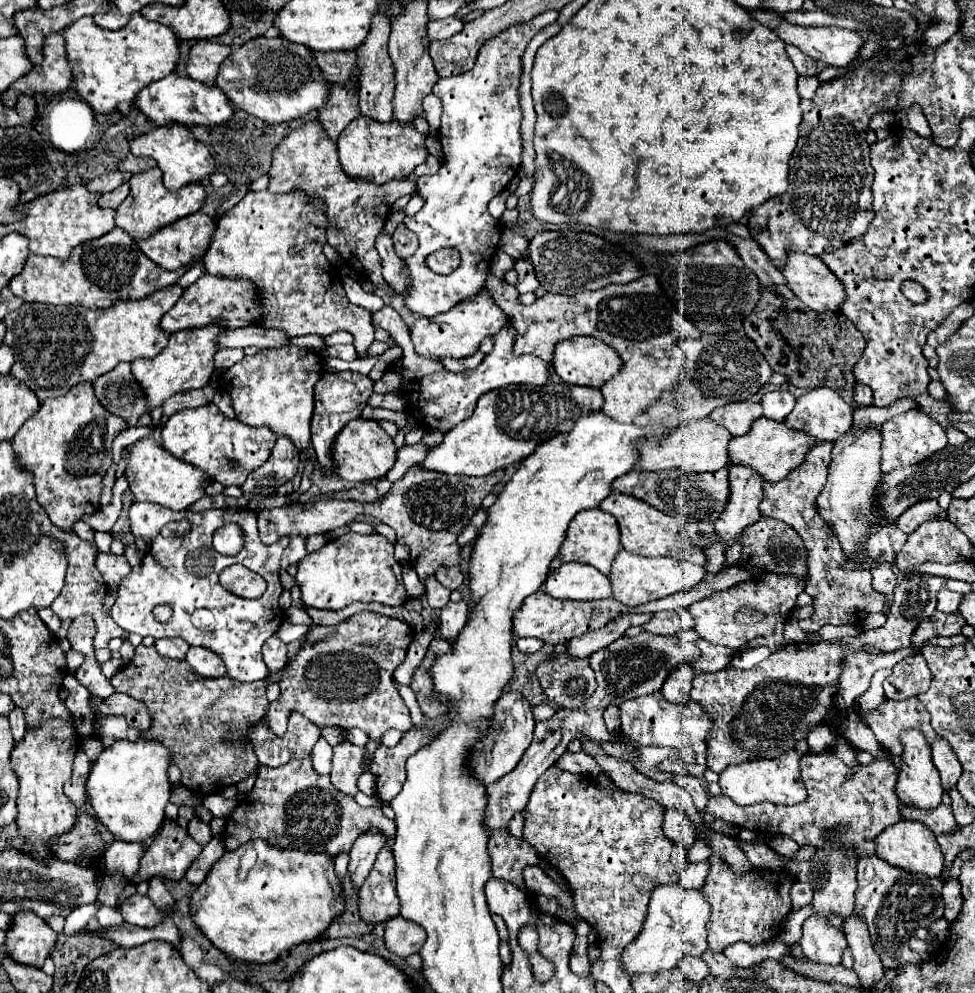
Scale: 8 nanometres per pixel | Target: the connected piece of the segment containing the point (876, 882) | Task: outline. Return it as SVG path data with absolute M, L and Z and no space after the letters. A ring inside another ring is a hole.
M873 854L859 860L857 882L859 886L855 892L855 914L867 922L875 952L883 960L883 966L891 968L907 962L919 962L907 940L915 928L929 926L943 916L941 878L931 878L921 872L905 872Z

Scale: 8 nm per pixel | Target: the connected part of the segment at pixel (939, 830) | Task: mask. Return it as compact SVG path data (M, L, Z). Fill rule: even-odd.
M903 804L901 818L919 820L919 822L927 824L935 834L947 834L947 832L953 832L957 828L951 806L945 806L945 804L939 804L937 808L931 808L929 812L925 812L923 808L905 808L905 804Z

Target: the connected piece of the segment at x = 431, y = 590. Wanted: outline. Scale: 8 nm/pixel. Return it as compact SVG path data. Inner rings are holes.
M429 576L429 580L425 582L425 590L427 590L425 596L427 596L427 602L431 604L431 608L441 610L449 602L449 590L445 586L441 586L435 576Z

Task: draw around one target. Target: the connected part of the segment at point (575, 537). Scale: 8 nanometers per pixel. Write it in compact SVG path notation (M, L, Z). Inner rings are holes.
M601 508L581 510L571 520L569 530L567 530L567 538L561 546L559 556L551 562L551 570L559 568L563 562L583 562L583 564L591 564L591 566L599 568L603 574L609 574L613 558L619 550L621 550L621 544L619 544L617 520L613 516L609 516L609 512L601 512Z

